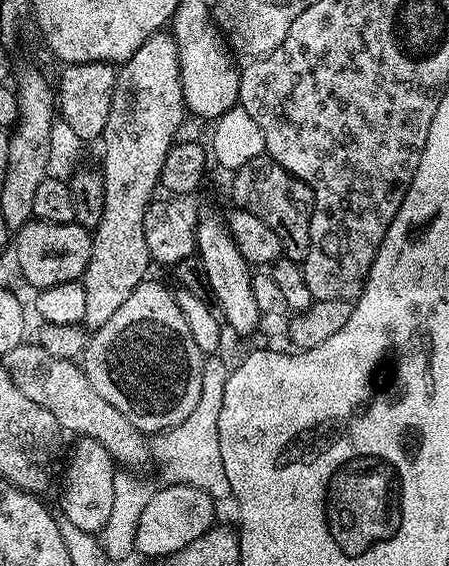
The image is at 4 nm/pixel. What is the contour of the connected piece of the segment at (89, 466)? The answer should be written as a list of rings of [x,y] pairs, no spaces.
[[[84,437],[76,440],[69,464],[65,467],[65,492],[61,495],[60,514],[68,517],[77,528],[97,535],[111,517],[111,505],[115,502],[115,464],[111,453],[97,439]]]

